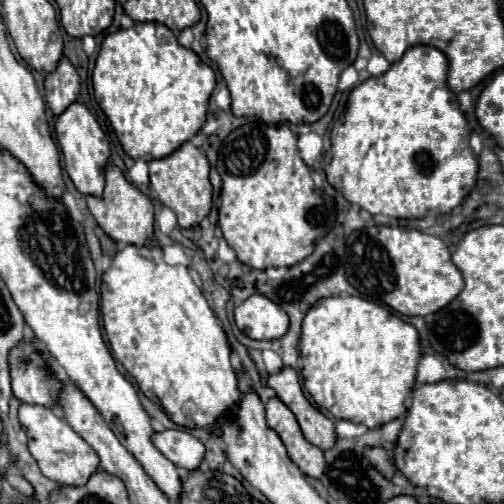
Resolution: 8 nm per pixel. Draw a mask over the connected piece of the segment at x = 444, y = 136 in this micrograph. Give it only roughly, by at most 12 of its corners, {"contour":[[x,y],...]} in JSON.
{"contour":[[448,58],[358,84],[328,182],[372,216],[452,212],[476,186]]}

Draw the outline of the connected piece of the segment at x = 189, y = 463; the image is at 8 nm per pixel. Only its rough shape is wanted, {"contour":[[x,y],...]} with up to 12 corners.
{"contour":[[186,430],[152,434],[154,446],[176,466],[194,470],[202,442]]}

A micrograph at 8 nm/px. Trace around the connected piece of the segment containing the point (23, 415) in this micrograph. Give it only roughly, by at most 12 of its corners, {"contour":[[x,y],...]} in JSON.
{"contour":[[52,408],[18,418],[46,478],[82,486],[100,462]]}

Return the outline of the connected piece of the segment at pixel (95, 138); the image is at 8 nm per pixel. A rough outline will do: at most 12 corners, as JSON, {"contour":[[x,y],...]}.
{"contour":[[82,102],[54,118],[64,168],[100,196],[108,140]]}

